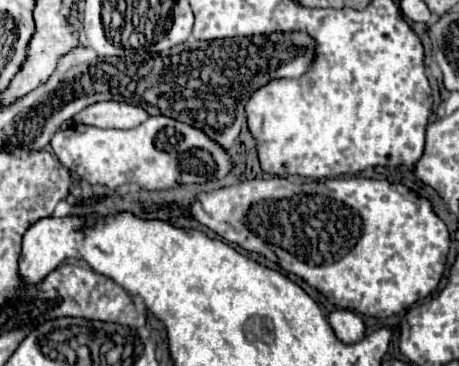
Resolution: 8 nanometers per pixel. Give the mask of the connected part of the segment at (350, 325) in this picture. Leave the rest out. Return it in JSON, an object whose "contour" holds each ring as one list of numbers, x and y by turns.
{"contour":[[332,310,328,316,328,322,332,326,332,330,336,332,336,336,346,342,358,342,362,340,362,330,364,330,364,322,356,312,350,310]]}

